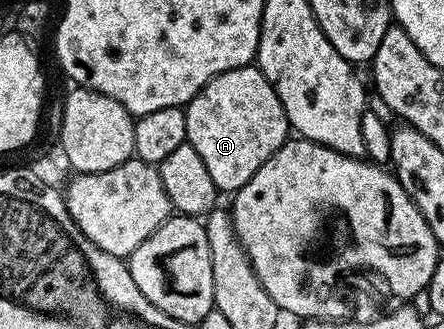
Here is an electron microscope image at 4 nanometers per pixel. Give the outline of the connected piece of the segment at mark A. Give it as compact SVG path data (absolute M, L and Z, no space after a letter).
M258 65L233 68L217 75L195 93L185 107L187 142L197 148L197 156L213 176L216 191L239 190L283 147L289 138L287 113L269 80Z

